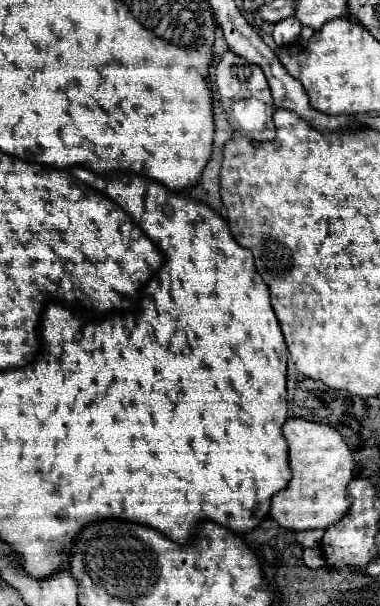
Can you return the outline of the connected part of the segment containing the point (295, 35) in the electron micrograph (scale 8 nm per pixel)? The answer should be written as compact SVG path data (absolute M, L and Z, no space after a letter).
M290 16L290 18L284 18L284 20L274 24L272 36L274 36L274 42L280 48L284 48L300 38L300 30L302 30L302 24L298 24L298 20L294 16Z

